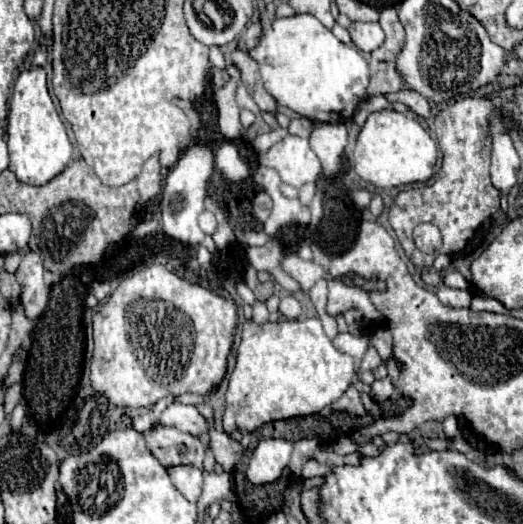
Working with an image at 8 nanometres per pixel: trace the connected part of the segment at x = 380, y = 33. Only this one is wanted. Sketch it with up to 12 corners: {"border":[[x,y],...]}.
{"border":[[352,22],[352,42],[370,54],[384,42],[378,22]]}

